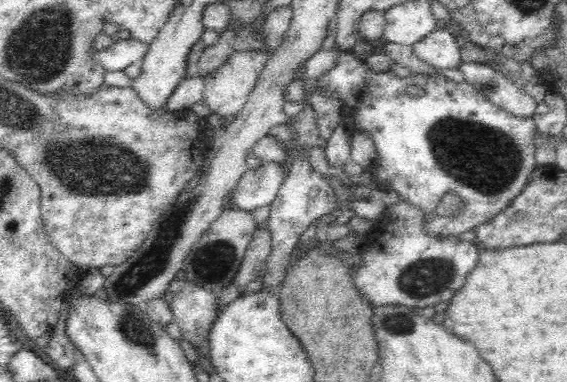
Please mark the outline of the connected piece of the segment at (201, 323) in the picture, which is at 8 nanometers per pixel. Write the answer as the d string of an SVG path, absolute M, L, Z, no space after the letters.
M174 279L170 283L170 287L166 289L166 295L163 299L167 306L172 310L173 321L178 325L182 337L192 343L198 351L210 351L209 333L211 331L212 323L218 317L223 305L220 305L219 297L215 292L200 287L200 285L185 279Z

